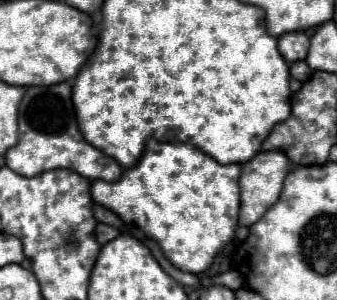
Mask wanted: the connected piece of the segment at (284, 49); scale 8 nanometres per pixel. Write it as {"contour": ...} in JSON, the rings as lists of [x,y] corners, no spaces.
{"contour":[[[290,32],[278,38],[278,50],[286,62],[306,60],[310,39],[304,32]]]}

